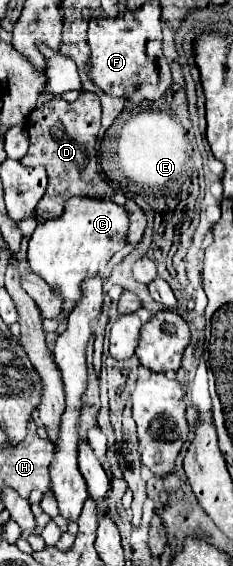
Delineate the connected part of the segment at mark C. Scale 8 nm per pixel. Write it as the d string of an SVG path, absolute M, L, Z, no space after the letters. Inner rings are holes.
M70 197L60 217L42 221L36 227L28 245L28 265L48 285L58 287L64 301L78 301L82 295L82 281L94 277L100 265L110 261L116 243L126 241L128 223L126 209L110 199Z

